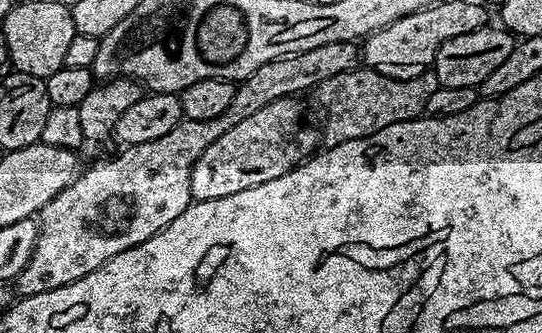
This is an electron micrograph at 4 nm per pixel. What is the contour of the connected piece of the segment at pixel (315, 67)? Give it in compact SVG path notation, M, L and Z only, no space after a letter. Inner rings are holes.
M353 42L320 44L320 48L308 48L299 54L268 60L268 64L260 64L260 68L256 68L256 72L248 75L235 89L232 104L228 104L228 108L224 108L216 120L186 118L178 122L172 132L159 136L157 140L125 147L121 151L123 154L107 162L98 162L87 170L85 167L75 182L48 200L48 204L40 211L36 248L16 279L19 295L64 288L88 276L88 272L96 272L96 268L112 260L112 256L120 256L120 252L128 252L128 248L136 248L136 244L144 244L156 236L156 232L172 224L180 212L190 207L190 170L196 160L200 160L208 144L216 144L216 140L220 140L228 128L240 124L240 120L248 120L248 116L252 116L252 112L260 112L264 104L301 95L301 90L313 91L324 80L340 76L340 72L359 69L359 66L360 50ZM104 200L110 204L136 208L136 218L126 234L106 238L88 230L88 226L94 226L98 208Z

